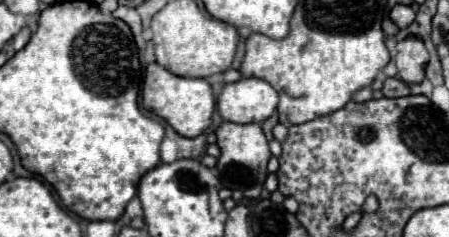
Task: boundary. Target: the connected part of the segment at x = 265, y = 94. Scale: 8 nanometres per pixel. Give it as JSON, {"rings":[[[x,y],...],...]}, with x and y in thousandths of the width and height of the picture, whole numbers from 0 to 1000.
{"rings":[[[532,333],[506,350],[488,401],[483,451],[501,511],[586,519],[621,435],[617,384],[586,333]]]}

